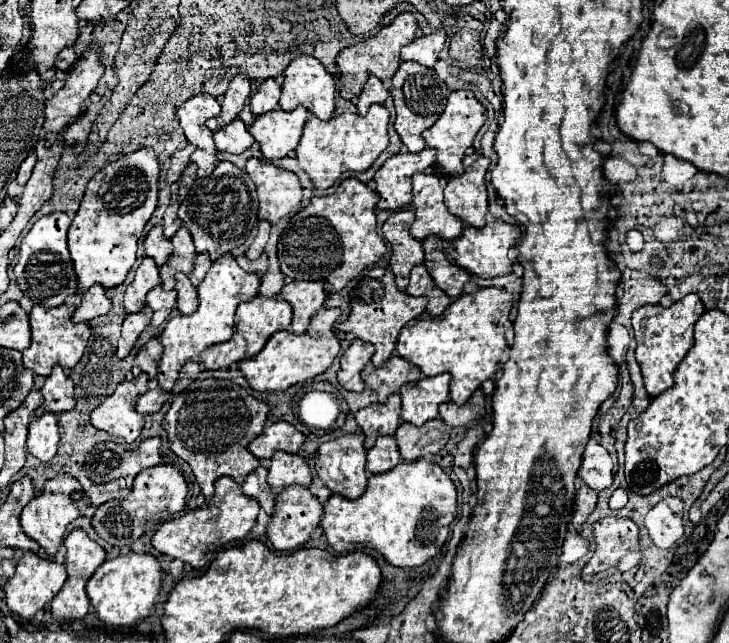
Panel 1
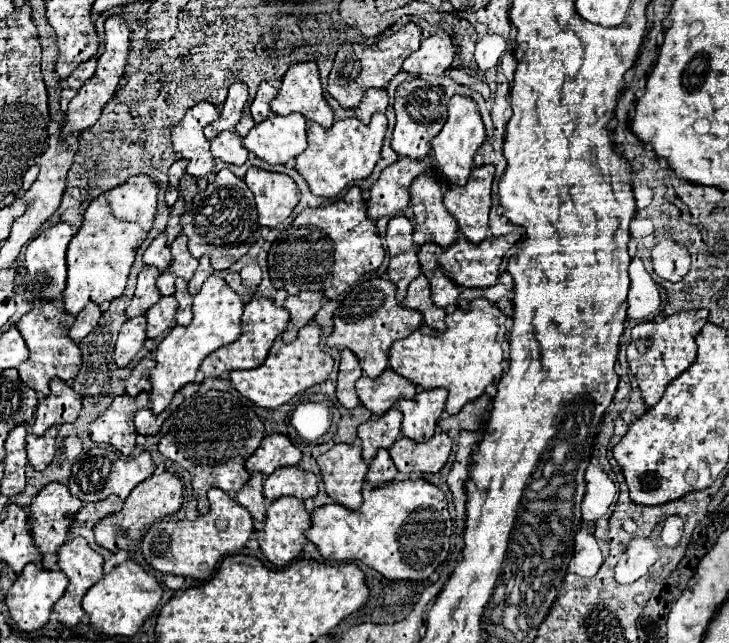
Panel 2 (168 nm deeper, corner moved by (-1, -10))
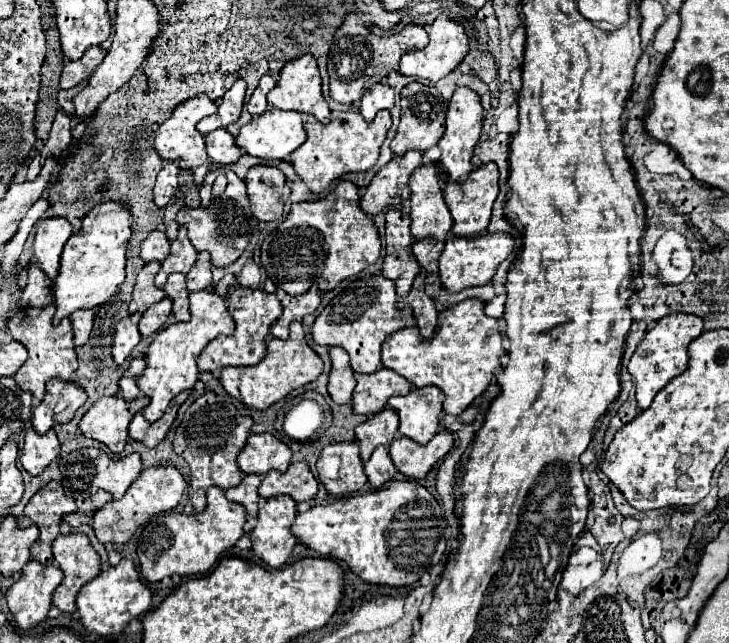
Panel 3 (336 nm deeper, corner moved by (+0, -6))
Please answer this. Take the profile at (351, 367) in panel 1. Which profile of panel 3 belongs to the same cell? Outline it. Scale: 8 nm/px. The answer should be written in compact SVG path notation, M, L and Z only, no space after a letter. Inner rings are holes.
M330 348L330 360L332 372L328 380L328 394L336 404L350 404L356 380L348 364L348 354L342 348Z

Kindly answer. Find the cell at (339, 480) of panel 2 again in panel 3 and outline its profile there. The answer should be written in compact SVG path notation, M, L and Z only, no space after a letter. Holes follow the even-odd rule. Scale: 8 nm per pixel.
M356 442L326 446L316 462L316 470L326 490L338 498L358 492L368 482Z

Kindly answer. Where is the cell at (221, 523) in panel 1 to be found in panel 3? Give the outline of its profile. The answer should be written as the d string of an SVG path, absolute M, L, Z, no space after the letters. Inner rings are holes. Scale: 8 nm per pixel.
M214 486L208 488L206 494L208 506L200 514L158 514L148 520L142 528L138 540L138 558L142 576L148 582L158 582L164 576L190 576L190 574L206 574L214 568L220 554L232 548L238 538L244 534L246 512L240 504L230 502L224 496L224 490Z

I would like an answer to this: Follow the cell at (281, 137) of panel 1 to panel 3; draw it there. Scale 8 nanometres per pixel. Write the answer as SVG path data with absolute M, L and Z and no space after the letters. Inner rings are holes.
M268 108L262 116L252 118L244 124L236 136L236 146L240 146L246 154L262 158L262 160L286 160L300 144L304 144L306 132L300 112L284 112L276 108Z

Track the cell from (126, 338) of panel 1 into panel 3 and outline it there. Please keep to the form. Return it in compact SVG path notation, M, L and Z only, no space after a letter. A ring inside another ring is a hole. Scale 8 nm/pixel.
M130 314L118 322L116 334L114 334L114 344L112 344L112 358L116 364L124 364L124 360L130 356L132 348L140 342L138 320L140 320L140 314Z

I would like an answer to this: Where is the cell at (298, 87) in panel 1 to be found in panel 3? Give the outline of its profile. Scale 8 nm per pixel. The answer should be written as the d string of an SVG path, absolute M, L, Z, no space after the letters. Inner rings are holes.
M304 54L296 60L290 60L282 68L274 90L268 94L268 104L278 110L312 114L318 122L326 124L326 120L330 120L330 110L320 90L320 72L316 58Z

